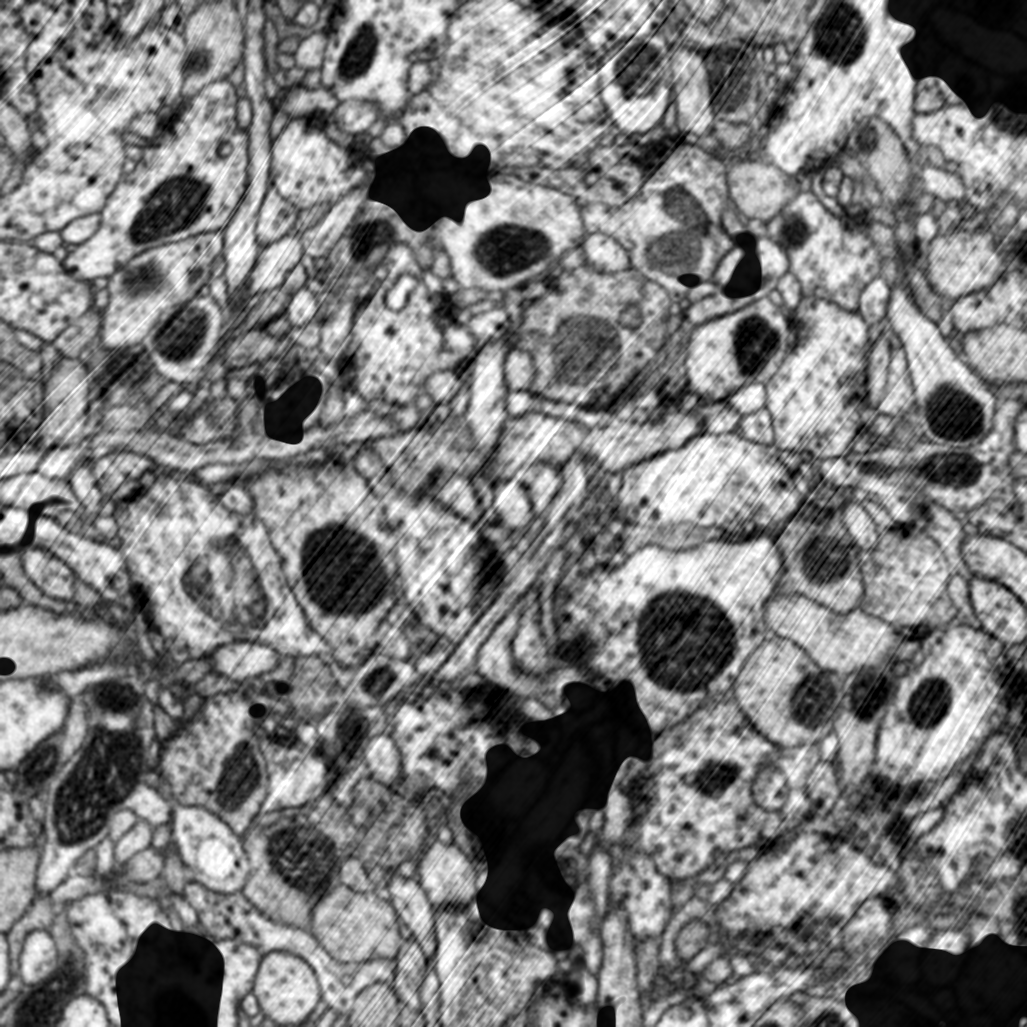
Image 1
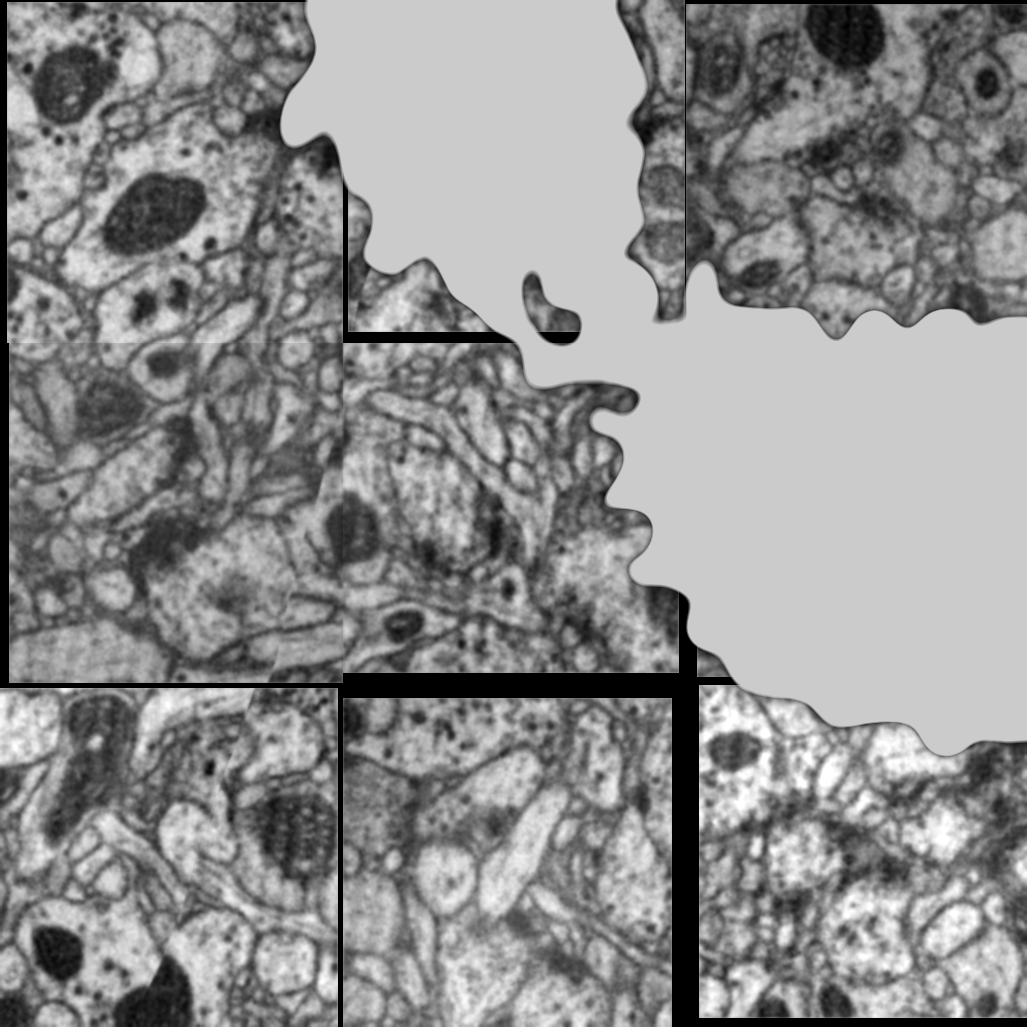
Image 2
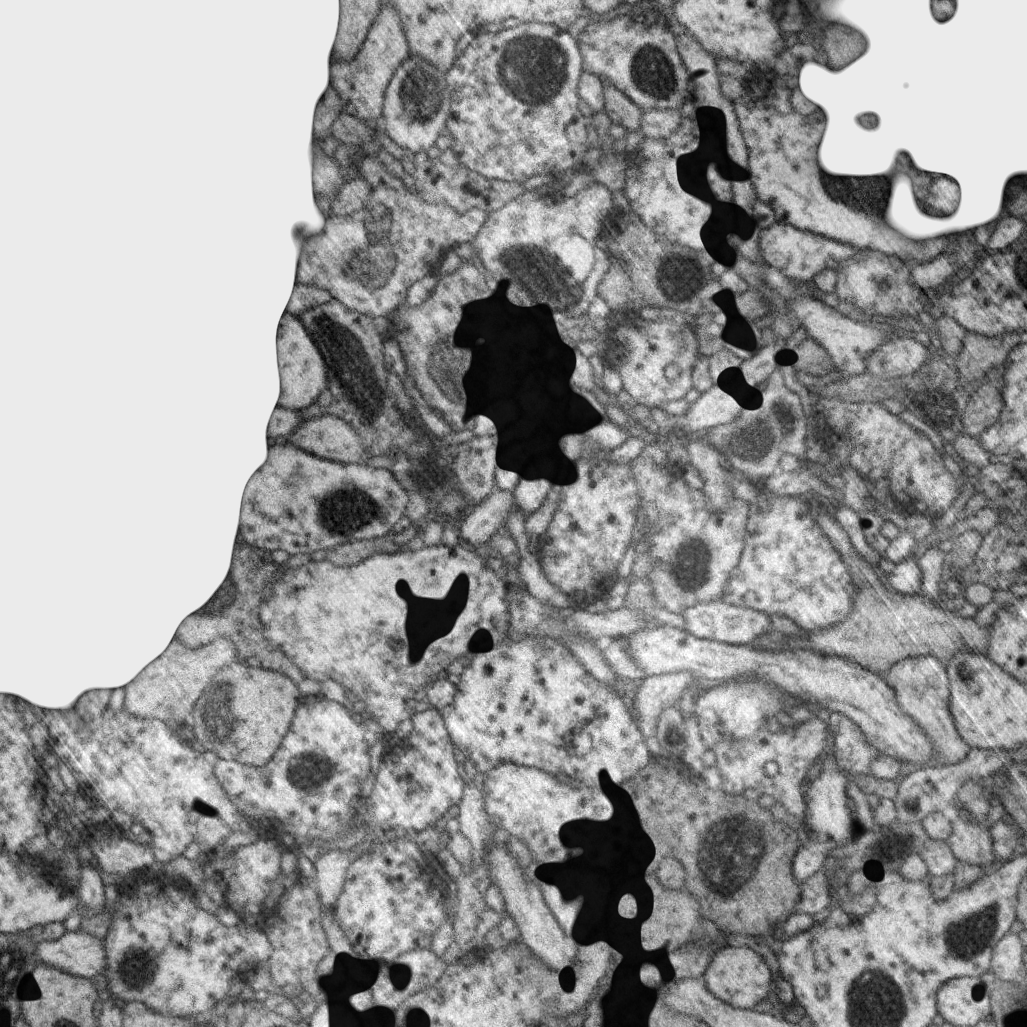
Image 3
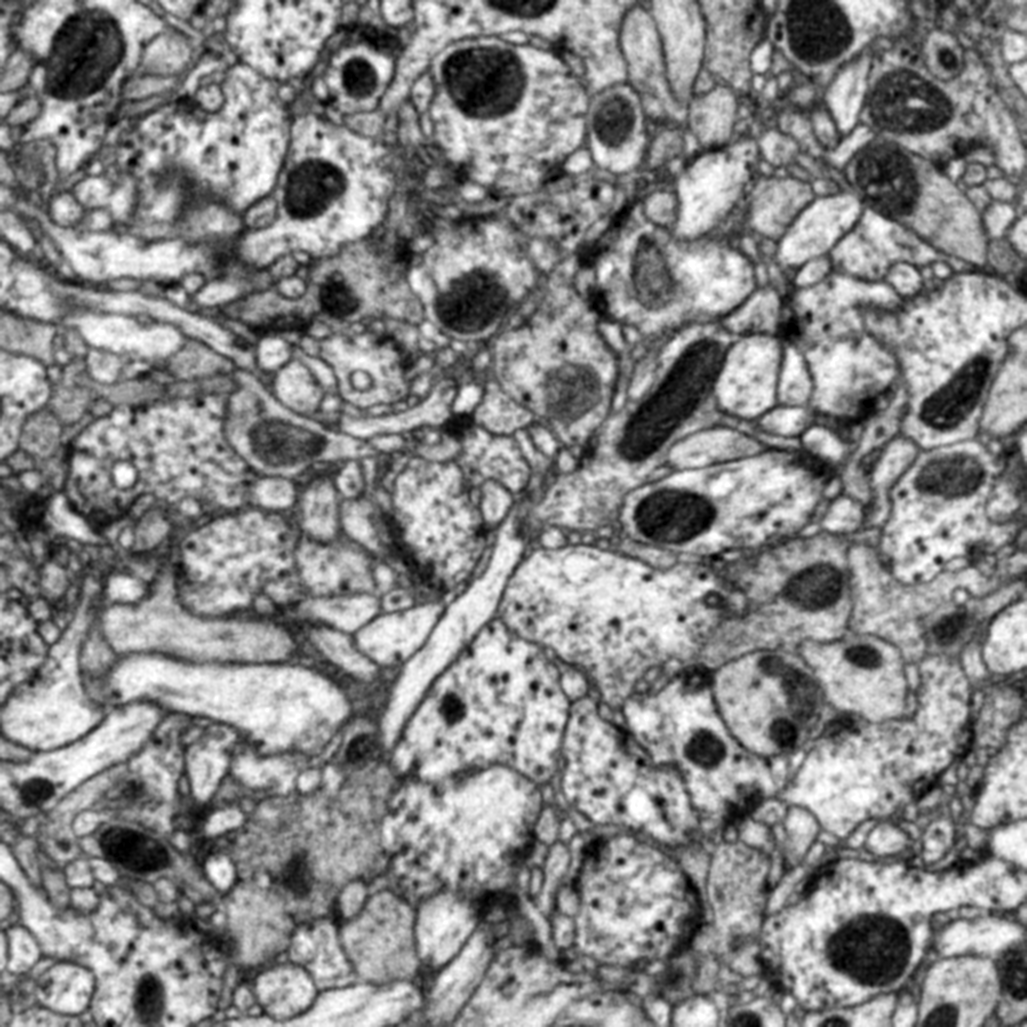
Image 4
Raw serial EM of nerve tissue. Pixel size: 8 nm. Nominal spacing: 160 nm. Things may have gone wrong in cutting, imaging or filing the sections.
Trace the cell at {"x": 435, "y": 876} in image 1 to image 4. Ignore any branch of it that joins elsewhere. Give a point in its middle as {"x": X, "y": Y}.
{"x": 445, "y": 924}

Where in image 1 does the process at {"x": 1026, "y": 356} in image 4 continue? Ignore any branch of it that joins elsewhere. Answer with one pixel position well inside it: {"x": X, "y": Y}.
{"x": 1005, "y": 355}

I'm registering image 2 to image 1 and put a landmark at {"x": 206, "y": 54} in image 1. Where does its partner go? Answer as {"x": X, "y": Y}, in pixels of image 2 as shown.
{"x": 182, "y": 62}

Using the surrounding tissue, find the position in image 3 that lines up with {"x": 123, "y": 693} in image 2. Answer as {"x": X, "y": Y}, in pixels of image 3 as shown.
{"x": 893, "y": 674}

